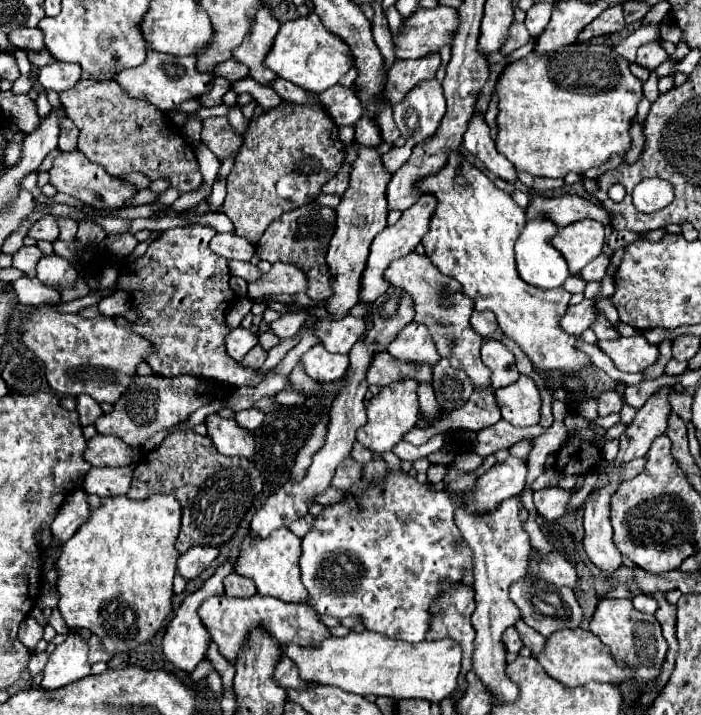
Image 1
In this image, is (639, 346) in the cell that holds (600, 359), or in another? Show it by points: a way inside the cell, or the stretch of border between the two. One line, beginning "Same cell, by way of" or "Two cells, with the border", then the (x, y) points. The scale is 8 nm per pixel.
Two cells, with the border (596, 344), (605, 355), (611, 358), (611, 361), (613, 361), (619, 371), (634, 374), (643, 372)

